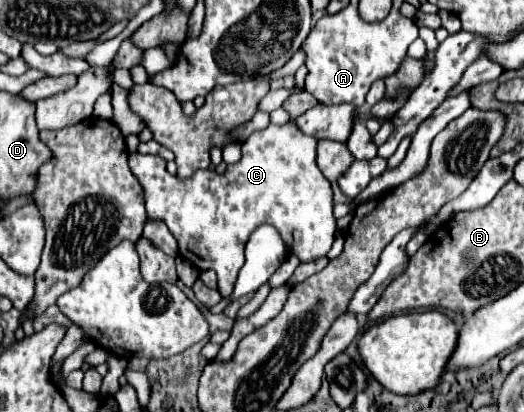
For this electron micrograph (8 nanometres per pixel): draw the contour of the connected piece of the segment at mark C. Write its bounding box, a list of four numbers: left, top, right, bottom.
[128,121,336,297]

